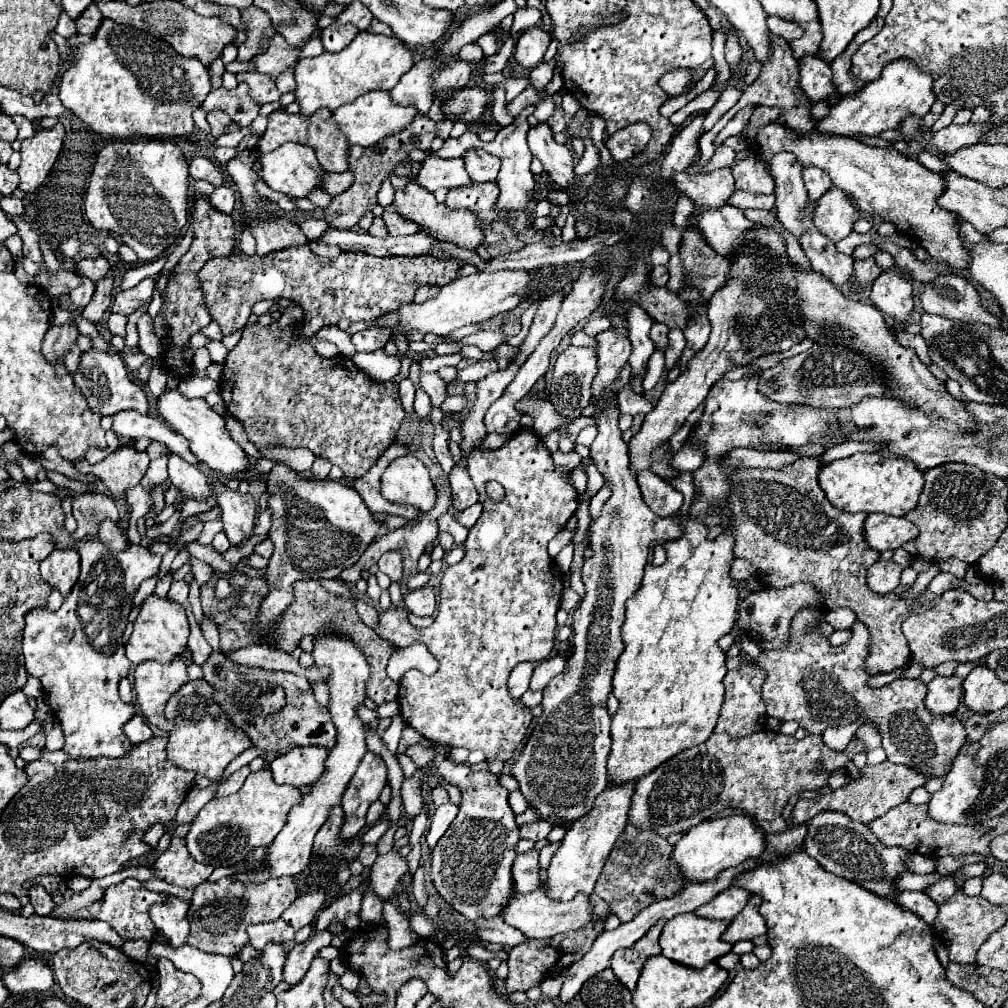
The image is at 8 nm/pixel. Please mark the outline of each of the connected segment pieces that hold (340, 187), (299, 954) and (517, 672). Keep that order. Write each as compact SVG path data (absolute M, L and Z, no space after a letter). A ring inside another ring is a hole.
M345 171L345 173L337 173L337 175L329 175L325 173L325 191L333 197L341 195L343 191L347 191L355 181L353 171Z
M325 929L325 931L313 933L303 943L295 943L293 949L287 953L287 961L285 961L285 969L283 969L283 981L287 981L289 985L299 983L305 977L305 973L307 973L311 961L315 959L315 955L323 947L329 947L333 937L335 935L329 929Z
M522 662L513 669L507 682L511 697L519 699L529 689L534 668L534 663Z

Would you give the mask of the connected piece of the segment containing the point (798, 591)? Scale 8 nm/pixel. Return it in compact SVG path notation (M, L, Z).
M797 583L791 587L765 587L759 593L751 593L749 597L745 597L739 603L739 611L737 611L737 627L747 631L749 637L753 641L757 641L761 645L763 651L771 651L771 649L779 649L779 647L787 647L789 643L789 627L791 627L791 619L795 617L797 611L801 611L803 607L823 607L823 593L811 585L811 583Z

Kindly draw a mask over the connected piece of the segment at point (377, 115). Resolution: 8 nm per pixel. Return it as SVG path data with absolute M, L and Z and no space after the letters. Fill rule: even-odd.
M387 91L365 93L361 97L357 97L357 101L333 111L333 119L339 123L341 131L347 135L349 143L361 145L361 147L373 147L373 145L381 143L383 139L405 131L411 125L411 121L415 119L415 115L417 115L417 109L413 105L401 107L401 105L393 103L393 99L389 97Z

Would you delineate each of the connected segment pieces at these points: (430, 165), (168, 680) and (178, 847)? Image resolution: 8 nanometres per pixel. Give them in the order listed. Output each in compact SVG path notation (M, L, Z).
M431 155L421 165L423 167L419 171L417 183L431 193L437 191L439 187L455 189L455 187L471 185L463 159L439 159L439 157Z
M173 659L173 663L153 663L145 661L137 665L135 675L137 707L141 715L159 731L171 733L173 723L165 719L165 705L171 695L177 693L181 685L189 681L185 659Z
M177 837L171 839L171 845L153 863L149 863L149 867L155 869L159 879L183 889L201 885L213 873L213 867L197 863L189 855L185 840Z

